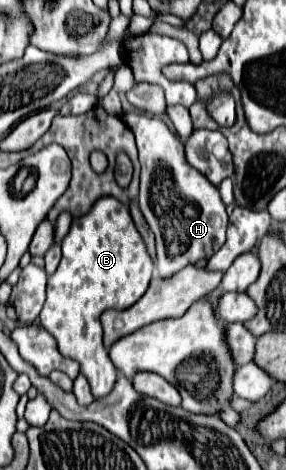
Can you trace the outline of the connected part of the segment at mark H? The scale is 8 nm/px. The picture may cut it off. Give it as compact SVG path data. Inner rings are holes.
M123 113L121 119L133 131L141 163L139 209L157 239L157 273L169 277L189 263L209 259L225 243L227 213L219 191L209 179L193 169L183 153L183 141L161 121L143 113ZM167 167L173 177L173 189L167 199Z

